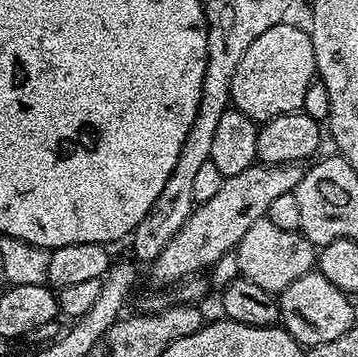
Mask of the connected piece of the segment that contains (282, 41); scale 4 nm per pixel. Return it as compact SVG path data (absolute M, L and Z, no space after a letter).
M285 20L274 28L266 28L266 32L262 32L262 36L258 36L258 40L254 40L250 48L246 48L246 56L238 60L238 68L234 72L231 105L253 118L257 124L269 122L274 116L303 111L306 88L310 88L317 77L312 38L303 25L291 26L290 23L291 21Z

